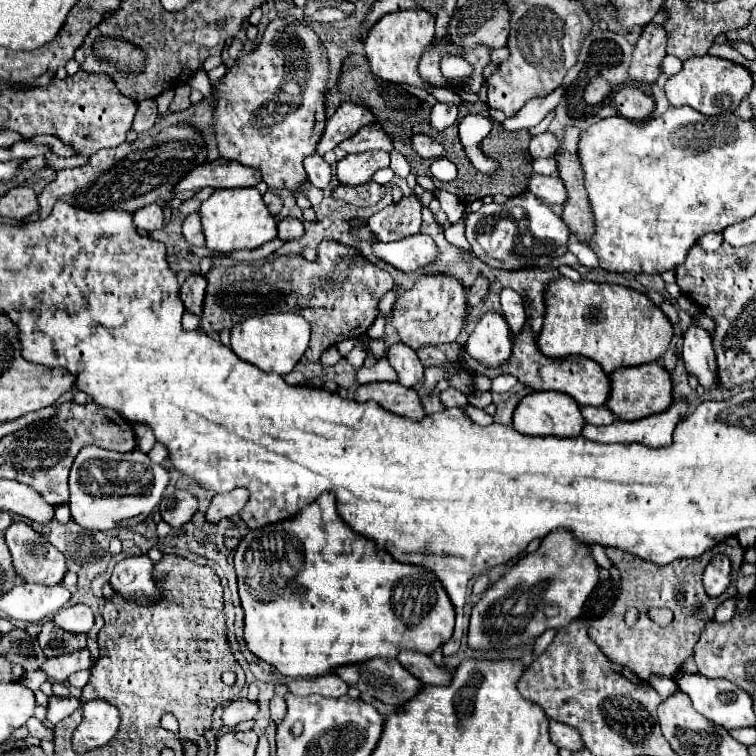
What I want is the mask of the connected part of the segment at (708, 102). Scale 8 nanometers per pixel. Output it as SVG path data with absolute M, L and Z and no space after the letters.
M705 54L685 60L683 70L673 78L669 78L669 82L665 84L665 94L673 106L691 106L705 116L725 116L735 112L735 108L751 92L751 88L753 80L747 68L731 60Z

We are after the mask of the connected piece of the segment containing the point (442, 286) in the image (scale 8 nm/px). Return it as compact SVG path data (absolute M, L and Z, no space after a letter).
M423 274L417 278L413 288L405 290L395 300L391 324L395 326L401 342L417 351L427 344L455 342L465 326L467 316L467 288L461 280L449 274Z

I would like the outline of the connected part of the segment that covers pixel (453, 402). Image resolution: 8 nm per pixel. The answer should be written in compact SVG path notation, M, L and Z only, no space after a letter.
M449 388L449 394L443 394L441 404L443 404L445 408L459 408L459 410L465 412L469 400L467 400L467 396L465 396L463 392L459 392L459 390L455 390L455 388Z

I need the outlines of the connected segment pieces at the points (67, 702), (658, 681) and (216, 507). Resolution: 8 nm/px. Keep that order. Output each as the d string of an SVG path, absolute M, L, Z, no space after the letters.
M49 696L49 706L47 706L47 720L51 724L57 724L61 722L63 718L67 718L69 714L73 714L73 710L81 708L83 704L75 698L75 696L67 696L67 698L61 698L61 696Z
M649 676L649 684L661 694L661 698L667 698L673 692L677 692L677 684L665 676Z
M235 488L233 492L217 494L205 512L207 520L219 522L223 518L231 518L241 512L241 508L247 504L247 500L249 500L249 492L245 492L245 488Z

